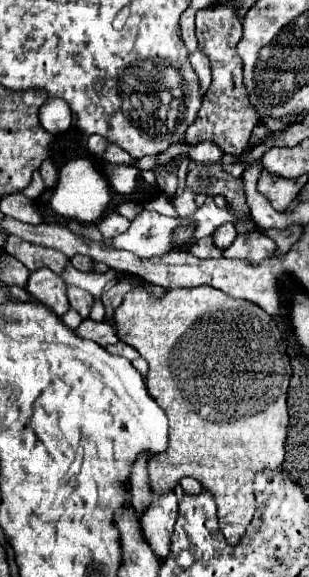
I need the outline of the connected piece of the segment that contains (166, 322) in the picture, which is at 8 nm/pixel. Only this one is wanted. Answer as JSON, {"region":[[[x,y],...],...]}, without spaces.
{"region":[[[124,274],[124,278],[136,284],[114,310],[116,332],[122,342],[136,348],[148,362],[146,386],[170,422],[166,454],[150,454],[148,458],[152,492],[164,494],[174,490],[180,478],[194,476],[200,480],[202,488],[212,490],[216,496],[220,530],[228,544],[236,544],[254,516],[254,474],[264,468],[278,468],[284,460],[288,426],[286,398],[292,366],[282,330],[260,306],[248,300],[232,300],[208,286],[174,288],[166,290],[162,298],[154,298],[148,290],[148,282],[132,274]]]}

